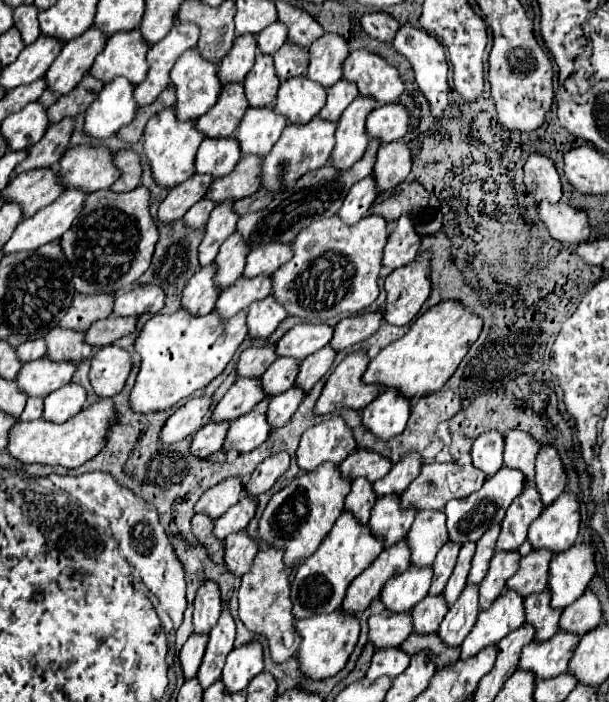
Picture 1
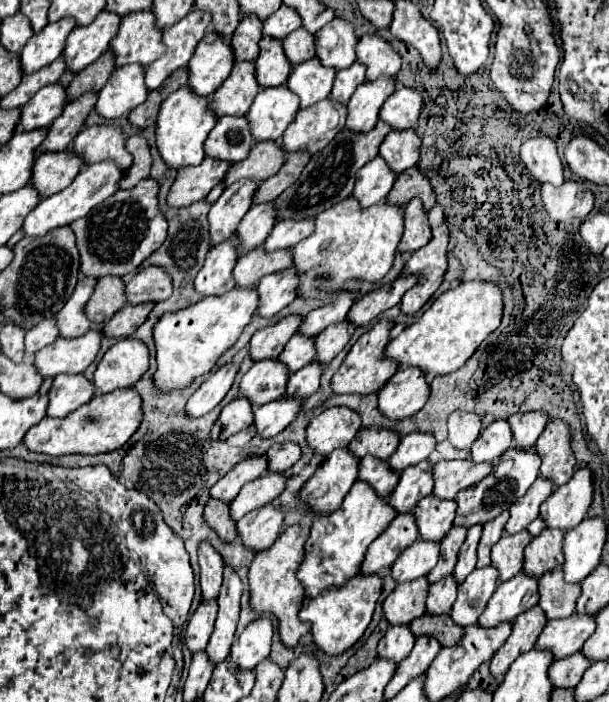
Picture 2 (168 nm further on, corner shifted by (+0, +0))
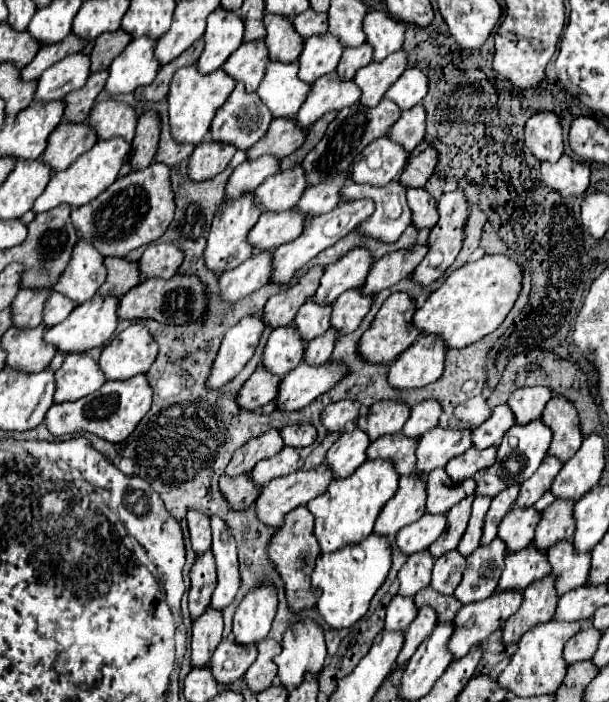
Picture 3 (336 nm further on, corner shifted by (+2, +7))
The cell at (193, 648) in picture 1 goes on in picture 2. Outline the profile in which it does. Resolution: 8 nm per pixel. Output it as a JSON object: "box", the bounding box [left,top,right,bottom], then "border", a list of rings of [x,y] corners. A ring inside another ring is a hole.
{"box":[186,600,218,652],"border":[[[206,600],[192,614],[188,628],[186,628],[186,644],[188,644],[190,652],[198,652],[208,646],[210,634],[214,630],[216,610],[218,610],[216,600]]]}

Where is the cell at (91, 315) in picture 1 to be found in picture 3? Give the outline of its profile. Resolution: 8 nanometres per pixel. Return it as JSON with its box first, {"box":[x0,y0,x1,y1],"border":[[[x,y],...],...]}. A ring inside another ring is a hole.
{"box":[98,257,142,297],"border":[[[106,257],[104,265],[108,269],[108,275],[104,285],[98,289],[98,295],[122,297],[126,291],[130,291],[142,281],[136,263],[128,263],[126,259],[118,259],[118,257]]]}

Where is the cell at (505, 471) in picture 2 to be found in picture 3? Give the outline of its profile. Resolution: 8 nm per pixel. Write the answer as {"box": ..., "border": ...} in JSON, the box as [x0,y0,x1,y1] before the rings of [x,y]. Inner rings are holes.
{"box":[474,419,552,499],"border":[[[542,419],[532,421],[528,425],[514,425],[498,445],[498,457],[492,467],[486,467],[474,475],[476,481],[476,495],[494,499],[502,489],[514,483],[524,483],[528,477],[534,475],[538,465],[544,461],[546,451],[552,441],[552,431],[542,423]]]}

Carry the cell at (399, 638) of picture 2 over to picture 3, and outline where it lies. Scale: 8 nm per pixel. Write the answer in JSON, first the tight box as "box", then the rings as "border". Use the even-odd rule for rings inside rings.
{"box":[386,595,418,631],"border":[[[396,595],[390,605],[386,607],[386,631],[402,631],[410,627],[414,621],[418,609],[414,607],[414,601],[410,597],[400,597]]]}

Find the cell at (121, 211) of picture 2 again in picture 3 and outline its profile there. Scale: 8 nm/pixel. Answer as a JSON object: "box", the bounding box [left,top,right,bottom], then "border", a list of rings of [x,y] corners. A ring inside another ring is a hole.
{"box":[72,163,174,257],"border":[[[152,163],[142,171],[132,171],[100,197],[84,207],[72,209],[72,223],[80,237],[92,243],[102,257],[126,257],[132,249],[154,243],[168,229],[174,217],[174,193],[170,189],[170,169],[164,163]]]}

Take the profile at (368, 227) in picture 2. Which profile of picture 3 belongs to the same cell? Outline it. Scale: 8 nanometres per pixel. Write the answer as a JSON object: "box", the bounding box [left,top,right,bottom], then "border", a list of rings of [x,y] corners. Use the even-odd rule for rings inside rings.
{"box":[340,181,412,243],"border":[[[392,181],[388,183],[386,187],[370,187],[370,185],[358,185],[358,183],[348,183],[346,187],[342,187],[340,191],[340,201],[346,203],[346,201],[358,201],[358,199],[372,199],[376,209],[374,213],[362,221],[358,225],[358,231],[364,235],[364,237],[372,237],[376,241],[382,241],[382,243],[396,243],[400,239],[400,235],[404,233],[404,229],[412,223],[410,219],[410,207],[406,205],[406,187],[398,185],[398,181]]]}

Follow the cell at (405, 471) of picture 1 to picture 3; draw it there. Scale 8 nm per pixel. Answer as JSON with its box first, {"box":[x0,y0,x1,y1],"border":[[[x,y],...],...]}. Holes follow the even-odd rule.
{"box":[402,401,442,439],"border":[[[422,401],[414,405],[410,419],[406,421],[402,433],[410,439],[420,439],[424,433],[434,429],[438,425],[438,419],[442,415],[442,407],[436,401]]]}

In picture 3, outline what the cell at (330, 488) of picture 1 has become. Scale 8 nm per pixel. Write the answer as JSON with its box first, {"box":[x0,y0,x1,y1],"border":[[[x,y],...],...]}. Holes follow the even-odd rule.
{"box":[326,429,370,479],"border":[[[360,429],[342,433],[340,439],[332,445],[332,449],[326,453],[326,465],[330,467],[332,477],[334,479],[350,477],[366,461],[368,445],[370,439]]]}

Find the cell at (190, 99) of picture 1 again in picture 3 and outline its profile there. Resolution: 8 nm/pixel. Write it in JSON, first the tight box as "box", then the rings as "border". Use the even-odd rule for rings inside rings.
{"box":[196,9,244,75],"border":[[[216,9],[208,15],[208,27],[204,33],[204,51],[196,63],[202,75],[208,75],[224,65],[224,61],[242,45],[244,25],[236,11]]]}

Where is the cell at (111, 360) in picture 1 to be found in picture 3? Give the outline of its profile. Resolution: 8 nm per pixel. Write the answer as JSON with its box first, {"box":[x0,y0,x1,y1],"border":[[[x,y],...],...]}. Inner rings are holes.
{"box":[98,325,158,381],"border":[[[130,325],[118,333],[104,349],[98,359],[106,379],[122,381],[138,373],[146,373],[156,359],[158,345],[144,325]]]}

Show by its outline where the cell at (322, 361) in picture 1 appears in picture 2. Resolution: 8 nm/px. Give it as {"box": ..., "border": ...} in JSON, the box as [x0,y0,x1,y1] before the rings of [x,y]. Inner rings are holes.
{"box":[316,322,350,364],"border":[[[340,322],[340,324],[330,324],[324,332],[320,332],[316,336],[316,360],[320,360],[320,364],[328,364],[350,340],[350,332],[348,332],[348,322]]]}

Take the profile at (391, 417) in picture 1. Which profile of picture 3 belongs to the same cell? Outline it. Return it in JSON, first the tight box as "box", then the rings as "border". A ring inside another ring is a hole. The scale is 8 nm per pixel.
{"box":[388,335,446,391],"border":[[[420,335],[388,369],[388,383],[394,389],[412,391],[436,381],[444,371],[446,347],[436,337]]]}

